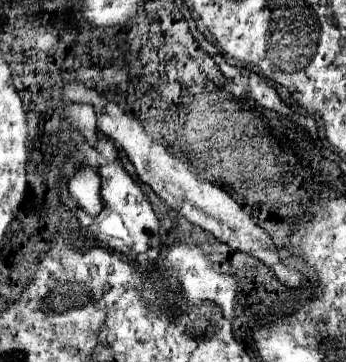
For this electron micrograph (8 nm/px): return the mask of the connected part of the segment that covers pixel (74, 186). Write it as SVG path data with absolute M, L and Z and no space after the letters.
M84 166L78 169L76 174L68 180L68 192L74 200L78 200L78 206L90 214L92 218L98 216L102 212L102 196L100 196L100 172L98 168L92 168L92 166Z

